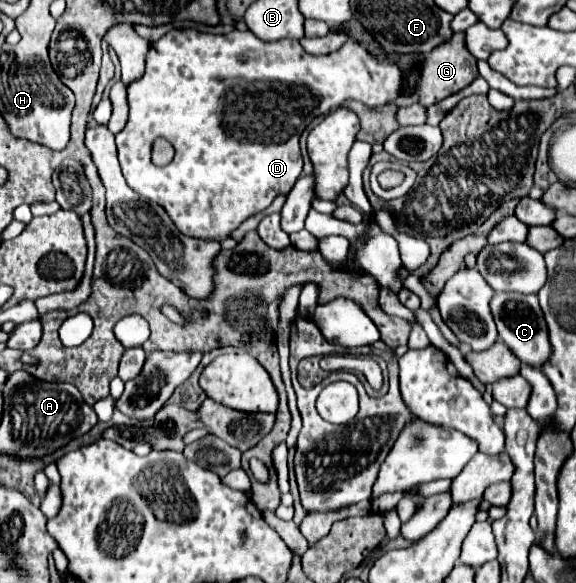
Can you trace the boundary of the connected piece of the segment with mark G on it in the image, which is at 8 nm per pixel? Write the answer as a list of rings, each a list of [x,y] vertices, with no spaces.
[[[455,33],[451,37],[451,41],[445,41],[443,45],[435,47],[425,57],[425,63],[423,63],[423,69],[421,69],[421,79],[419,79],[417,89],[415,89],[417,95],[421,97],[421,105],[429,107],[433,103],[439,103],[445,97],[457,93],[459,89],[471,85],[473,79],[479,75],[477,65],[473,65],[473,61],[477,63],[477,59],[473,59],[473,55],[465,47],[465,33]]]

